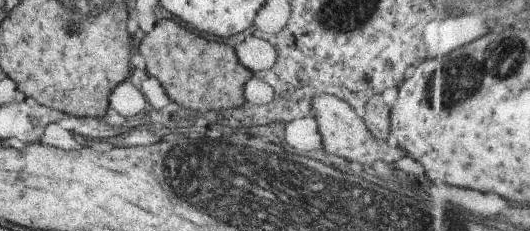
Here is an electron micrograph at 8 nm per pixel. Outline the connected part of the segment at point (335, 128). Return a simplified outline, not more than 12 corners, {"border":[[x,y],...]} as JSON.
{"border":[[345,100],[311,106],[326,155],[388,165],[407,155],[374,138]]}

